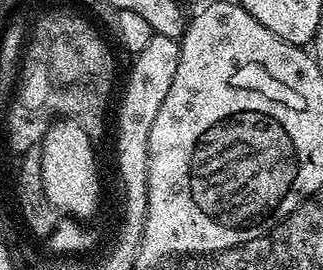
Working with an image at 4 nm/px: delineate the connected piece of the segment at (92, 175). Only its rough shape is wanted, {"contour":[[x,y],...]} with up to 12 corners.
{"contour":[[55,119],[40,151],[44,194],[67,217],[98,208],[91,133]]}

